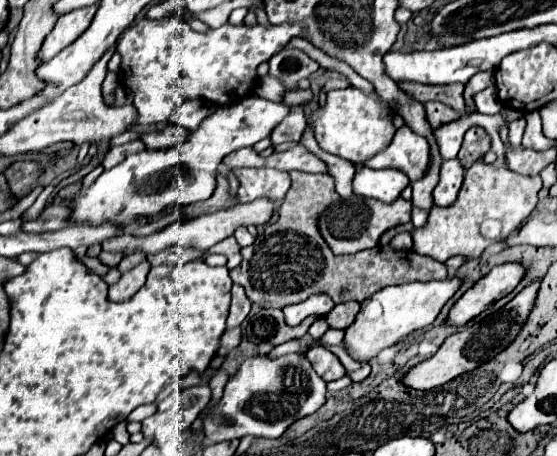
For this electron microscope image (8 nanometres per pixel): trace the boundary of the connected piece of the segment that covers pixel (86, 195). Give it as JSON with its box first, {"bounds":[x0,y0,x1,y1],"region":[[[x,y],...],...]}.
{"bounds":[72,95,292,225],"region":[[[256,95],[218,107],[218,111],[204,119],[202,125],[178,147],[162,151],[146,149],[142,153],[128,155],[122,163],[104,171],[86,191],[78,191],[72,197],[72,221],[90,225],[100,225],[102,221],[130,225],[138,215],[160,215],[164,207],[184,207],[188,203],[208,199],[216,189],[216,171],[222,159],[240,147],[252,147],[256,141],[270,137],[272,129],[290,111],[292,109],[282,103]]]}

